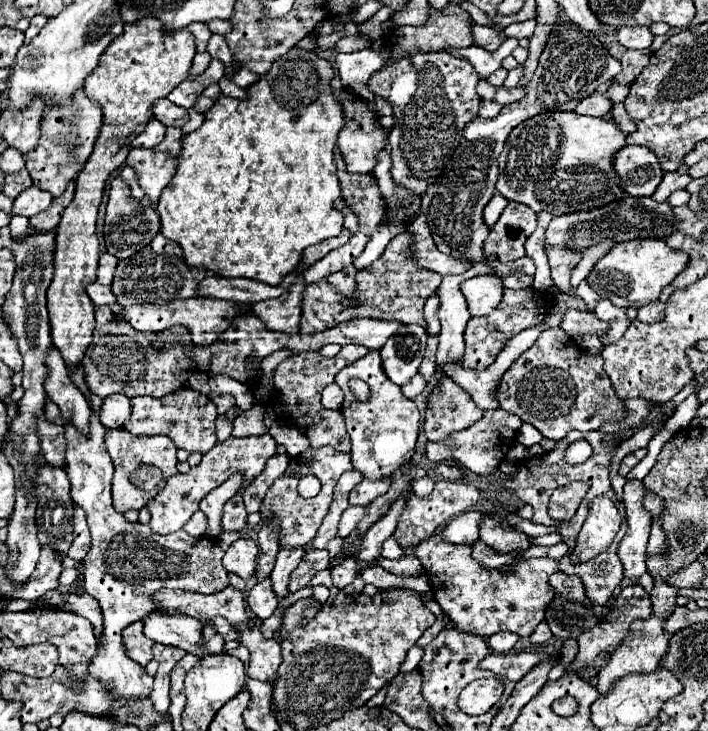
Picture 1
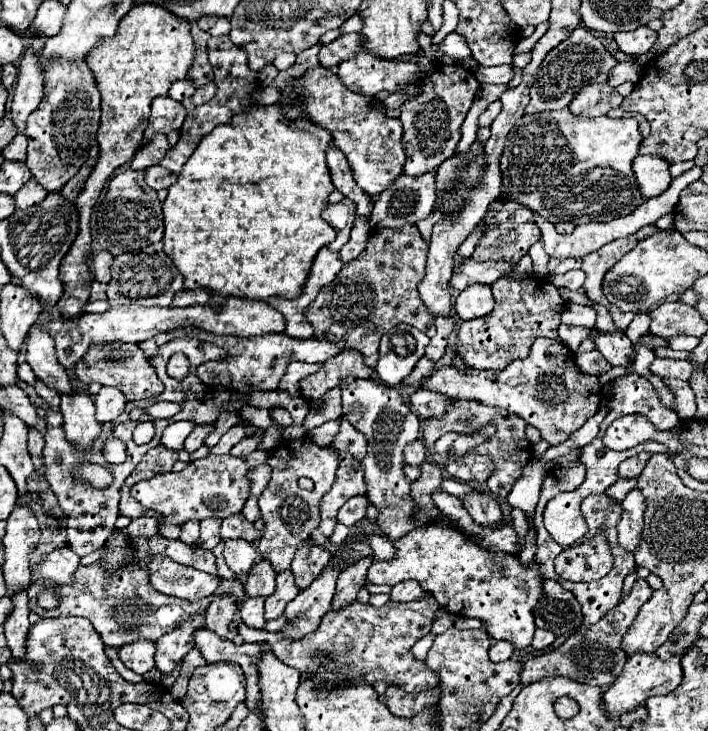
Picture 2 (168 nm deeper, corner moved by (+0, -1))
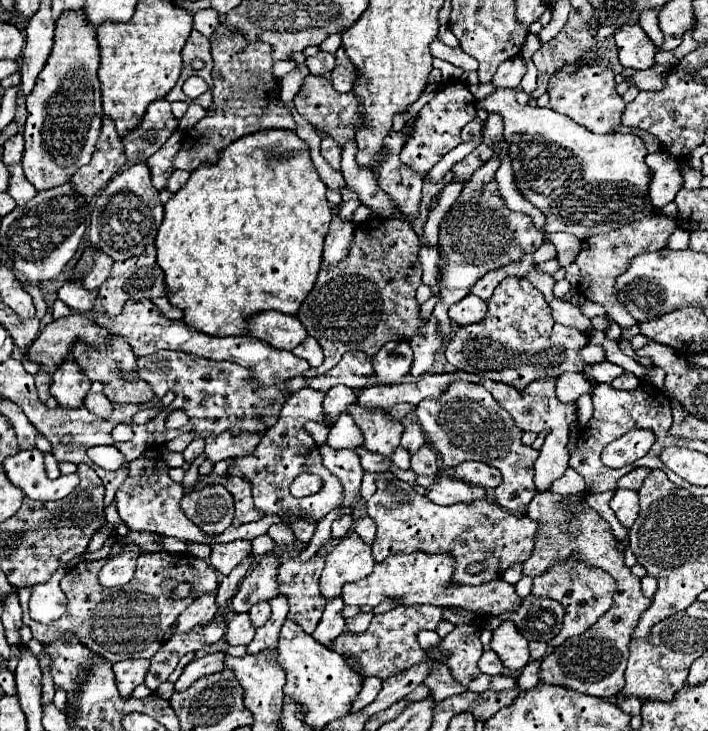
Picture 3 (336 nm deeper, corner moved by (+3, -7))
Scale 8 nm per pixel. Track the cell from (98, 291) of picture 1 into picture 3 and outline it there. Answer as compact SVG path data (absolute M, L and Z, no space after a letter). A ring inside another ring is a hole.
M67 281L61 289L59 289L59 299L69 305L73 311L85 313L91 311L97 299L97 291L87 291L81 287L79 281Z

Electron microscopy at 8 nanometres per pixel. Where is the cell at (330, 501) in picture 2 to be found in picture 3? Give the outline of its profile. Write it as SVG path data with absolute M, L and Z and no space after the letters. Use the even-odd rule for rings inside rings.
M321 445L321 457L323 457L323 465L341 481L343 485L343 503L339 505L339 509L351 507L355 509L361 495L359 495L359 487L361 487L361 479L363 479L363 469L359 463L359 457L351 451L351 449L331 449L329 445Z

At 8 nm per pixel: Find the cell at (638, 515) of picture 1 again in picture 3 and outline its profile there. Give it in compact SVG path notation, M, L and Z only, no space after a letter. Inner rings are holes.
M617 489L613 499L611 499L611 509L615 511L619 523L625 529L631 529L637 515L639 515L639 495L637 495L637 491Z

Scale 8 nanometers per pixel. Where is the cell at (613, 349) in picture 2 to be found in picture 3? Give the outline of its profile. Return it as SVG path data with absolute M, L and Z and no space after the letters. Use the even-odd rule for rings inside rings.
M623 371L611 385L613 387L619 387L619 389L631 389L631 387L637 387L639 385L639 379L631 371Z

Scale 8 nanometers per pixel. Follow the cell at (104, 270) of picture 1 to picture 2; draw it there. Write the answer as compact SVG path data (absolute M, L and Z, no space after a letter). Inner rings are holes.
M96 251L96 253L92 253L90 261L92 261L90 269L92 269L94 279L100 281L100 283L108 283L110 281L110 267L112 267L114 257L106 251Z

